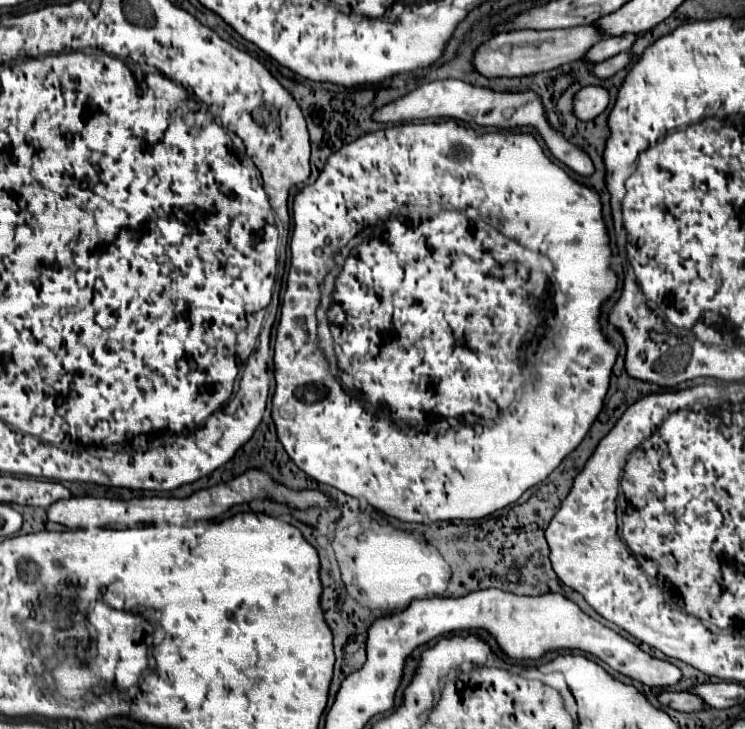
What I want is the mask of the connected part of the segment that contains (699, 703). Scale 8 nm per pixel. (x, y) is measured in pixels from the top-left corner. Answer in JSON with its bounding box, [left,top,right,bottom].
[659,691,707,713]

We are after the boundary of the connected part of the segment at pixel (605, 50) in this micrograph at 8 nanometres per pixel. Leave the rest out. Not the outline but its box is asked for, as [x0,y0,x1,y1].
[585,33,641,63]

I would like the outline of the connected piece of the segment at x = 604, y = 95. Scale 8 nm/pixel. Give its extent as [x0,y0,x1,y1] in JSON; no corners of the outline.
[573,85,611,121]

